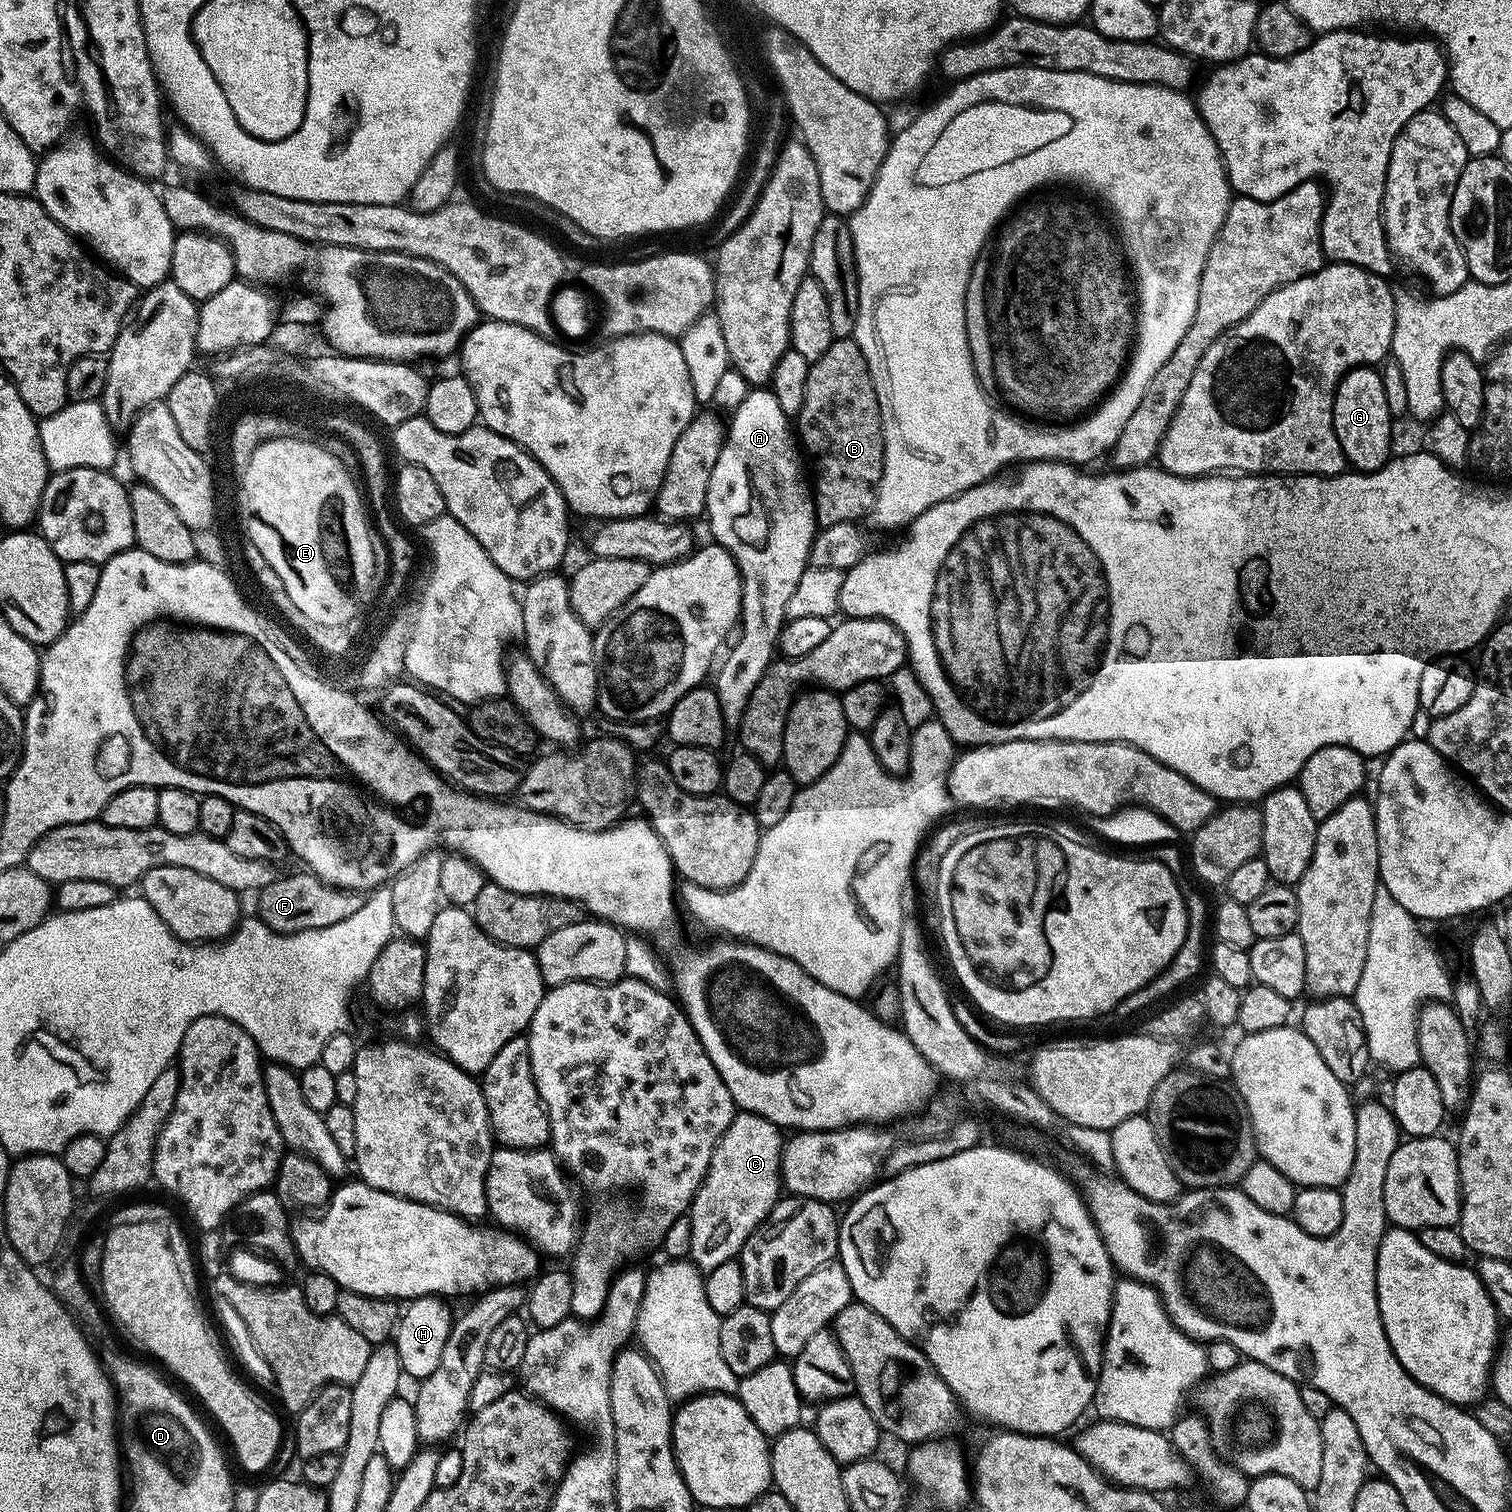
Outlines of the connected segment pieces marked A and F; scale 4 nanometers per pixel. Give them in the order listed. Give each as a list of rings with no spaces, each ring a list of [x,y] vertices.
[[[753,387],[746,394],[745,400],[731,413],[730,418],[732,424],[730,420],[726,428],[724,445],[718,454],[718,463],[714,465],[714,474],[710,474],[706,521],[708,520],[709,526],[712,527],[711,539],[721,544],[734,558],[742,582],[742,602],[738,621],[740,637],[737,638],[736,645],[729,650],[728,657],[724,661],[723,659],[719,661],[714,672],[714,680],[716,676],[714,691],[718,698],[718,706],[722,706],[725,729],[736,730],[739,729],[744,717],[750,694],[754,694],[754,686],[762,682],[766,670],[772,665],[780,632],[789,615],[788,606],[793,603],[799,579],[810,564],[812,539],[816,537],[818,525],[814,492],[809,481],[808,484],[804,481],[804,468],[800,465],[801,453],[795,452],[798,440],[795,435],[788,436],[790,417],[782,414],[778,398],[774,398],[774,394],[767,387]]]
[[[299,870],[293,876],[281,875],[274,882],[270,882],[265,888],[259,889],[258,897],[260,901],[257,902],[256,908],[258,911],[258,918],[270,930],[278,933],[286,932],[301,932],[302,930],[318,930],[322,926],[334,926],[334,922],[342,922],[346,918],[350,918],[350,914],[354,914],[357,910],[362,910],[365,897],[359,896],[358,893],[352,892],[351,887],[337,888],[334,884],[327,884],[322,882],[311,872],[307,870]]]

